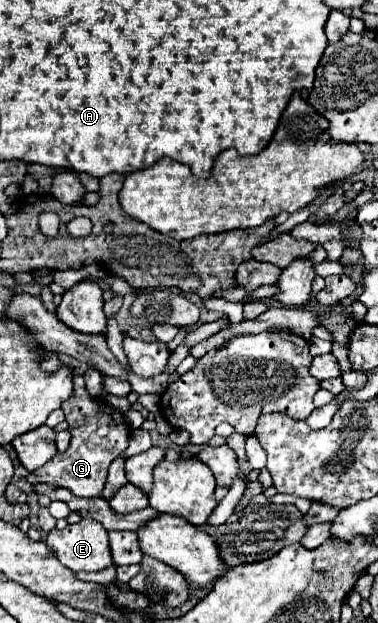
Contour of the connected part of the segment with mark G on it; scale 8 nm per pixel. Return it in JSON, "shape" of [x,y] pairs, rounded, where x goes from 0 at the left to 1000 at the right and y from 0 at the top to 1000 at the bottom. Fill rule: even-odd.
{"shape":[[[198,604],[193,616],[198,616],[198,626],[188,642],[172,642],[161,652],[161,658],[172,661],[172,674],[183,677],[188,713],[177,726],[151,726],[146,735],[135,735],[124,745],[82,758],[77,774],[82,777],[119,774],[119,777],[177,783],[214,799],[251,799],[251,796],[267,796],[288,745],[315,729],[325,729],[331,719],[341,716],[347,687],[336,684],[331,668],[315,658],[304,658],[288,645],[251,642],[225,629],[220,604]]]}

